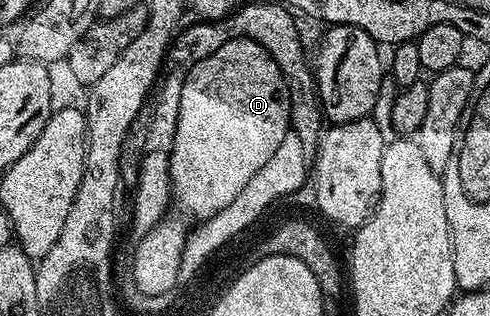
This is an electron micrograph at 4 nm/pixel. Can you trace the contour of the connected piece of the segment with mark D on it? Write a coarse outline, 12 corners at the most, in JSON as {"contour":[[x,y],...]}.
{"contour":[[240,38],[187,67],[171,209],[137,245],[164,290],[182,224],[226,209],[290,132],[288,82]]}

